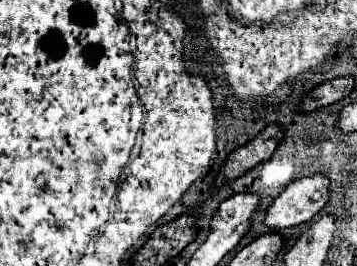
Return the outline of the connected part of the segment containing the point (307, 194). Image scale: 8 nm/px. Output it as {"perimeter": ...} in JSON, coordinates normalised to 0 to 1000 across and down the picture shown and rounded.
{"perimeter":[[[902,650],[818,680],[756,771],[745,846],[762,868],[796,868],[818,846],[868,831],[924,733],[924,673]]]}

